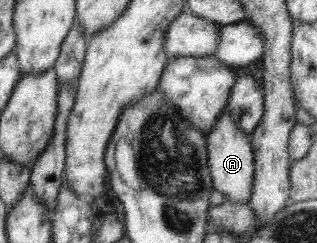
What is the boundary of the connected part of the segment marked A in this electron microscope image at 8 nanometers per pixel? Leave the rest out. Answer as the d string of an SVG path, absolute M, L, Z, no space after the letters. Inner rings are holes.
M228 109L215 121L212 131L206 134L209 168L212 176L213 189L228 195L228 201L246 204L251 196L254 181L255 151L251 135L244 133Z

